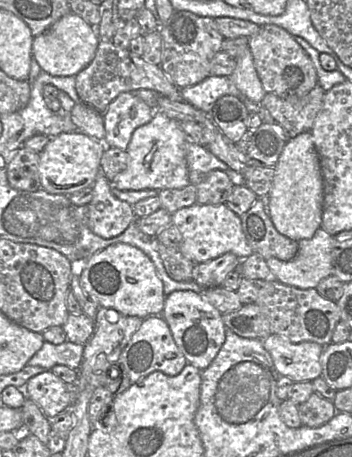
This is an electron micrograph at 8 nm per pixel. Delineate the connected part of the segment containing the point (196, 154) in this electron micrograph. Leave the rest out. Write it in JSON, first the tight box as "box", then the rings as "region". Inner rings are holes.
{"box":[186,144,229,185],"region":[[[187,144],[186,160],[189,181],[197,185],[204,176],[213,170],[229,170],[229,166],[214,156],[205,146]]]}

